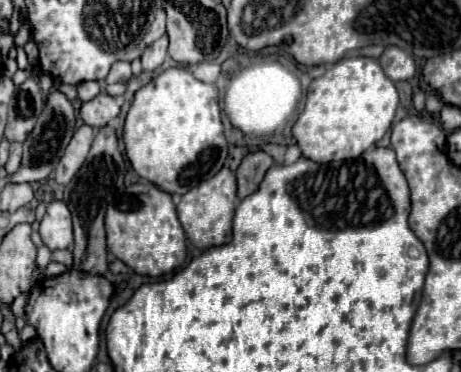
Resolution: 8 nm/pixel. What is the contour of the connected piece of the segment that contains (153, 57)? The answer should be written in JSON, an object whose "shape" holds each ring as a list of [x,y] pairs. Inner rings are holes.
{"shape":[[[161,37],[157,39],[153,45],[149,45],[141,57],[141,63],[143,63],[143,71],[155,71],[157,67],[163,65],[165,57],[167,57],[167,45],[169,45],[169,39],[167,37]]]}

